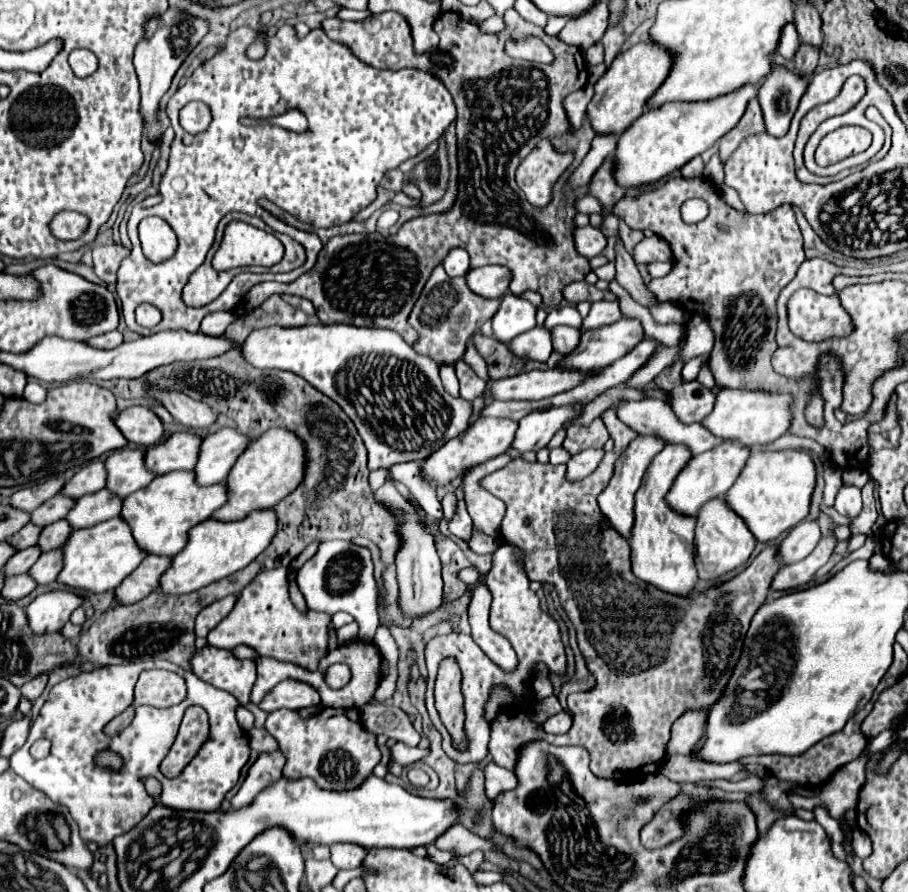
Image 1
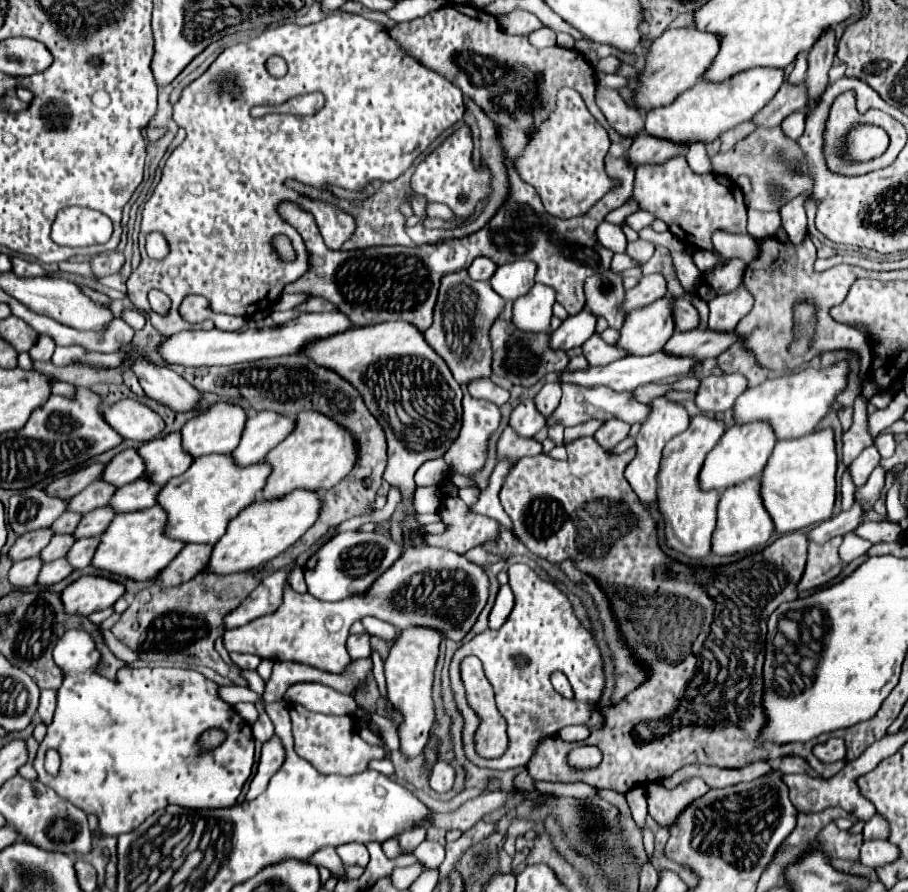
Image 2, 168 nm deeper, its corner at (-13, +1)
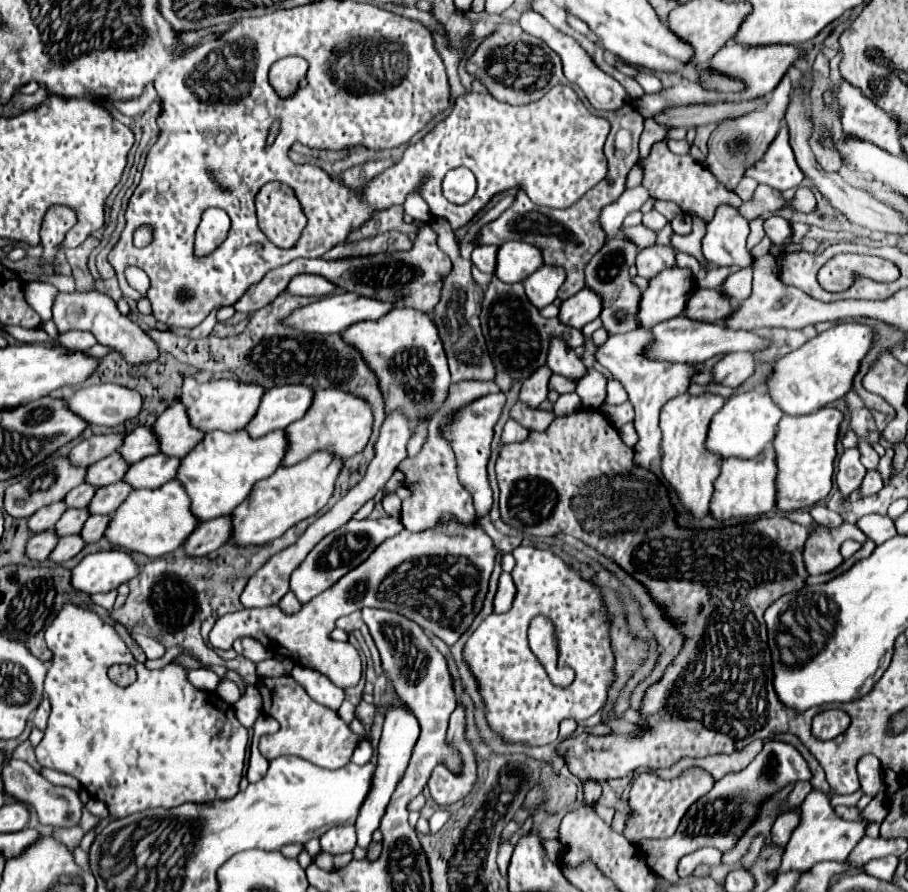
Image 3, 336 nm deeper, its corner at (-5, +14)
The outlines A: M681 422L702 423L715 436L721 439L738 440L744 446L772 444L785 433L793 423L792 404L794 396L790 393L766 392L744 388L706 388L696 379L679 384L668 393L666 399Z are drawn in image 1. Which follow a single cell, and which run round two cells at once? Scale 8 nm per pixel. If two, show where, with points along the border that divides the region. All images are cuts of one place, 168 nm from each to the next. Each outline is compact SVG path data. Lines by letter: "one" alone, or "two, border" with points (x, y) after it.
A: two, border (717, 390), (712, 410), (702, 422)

